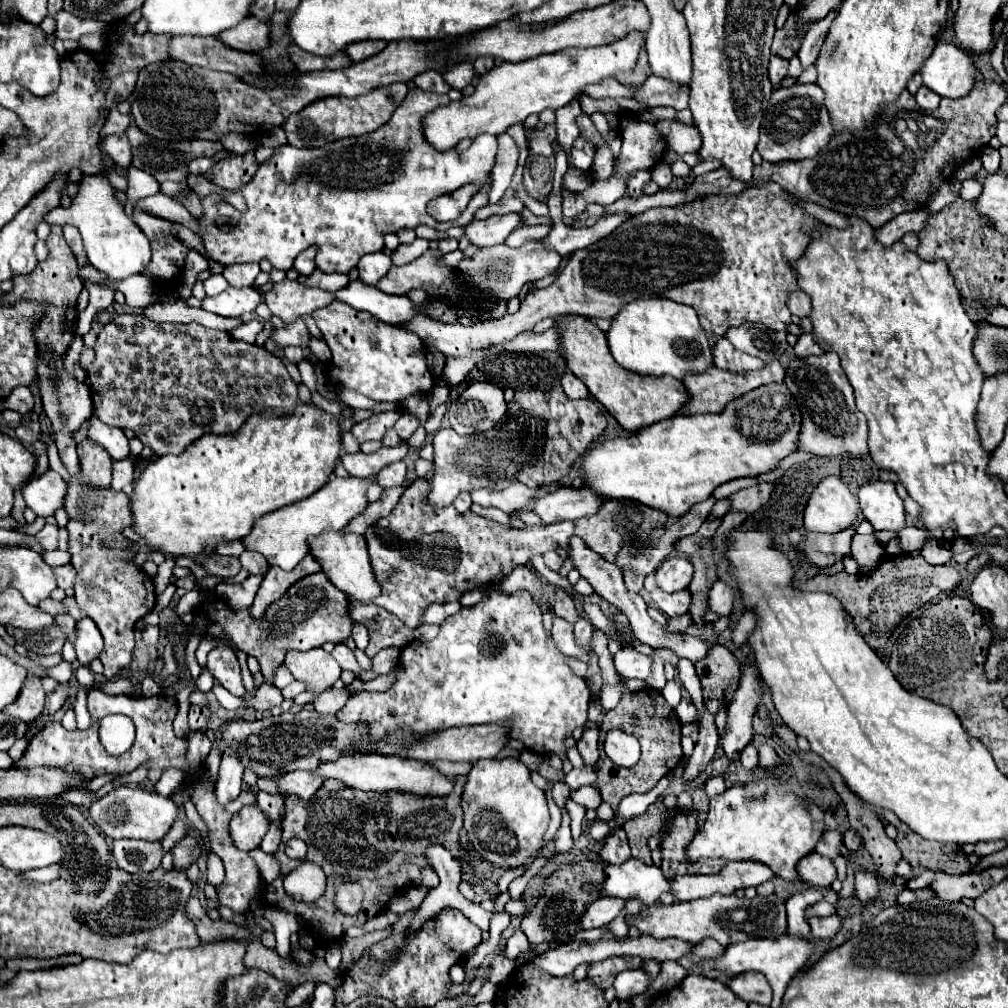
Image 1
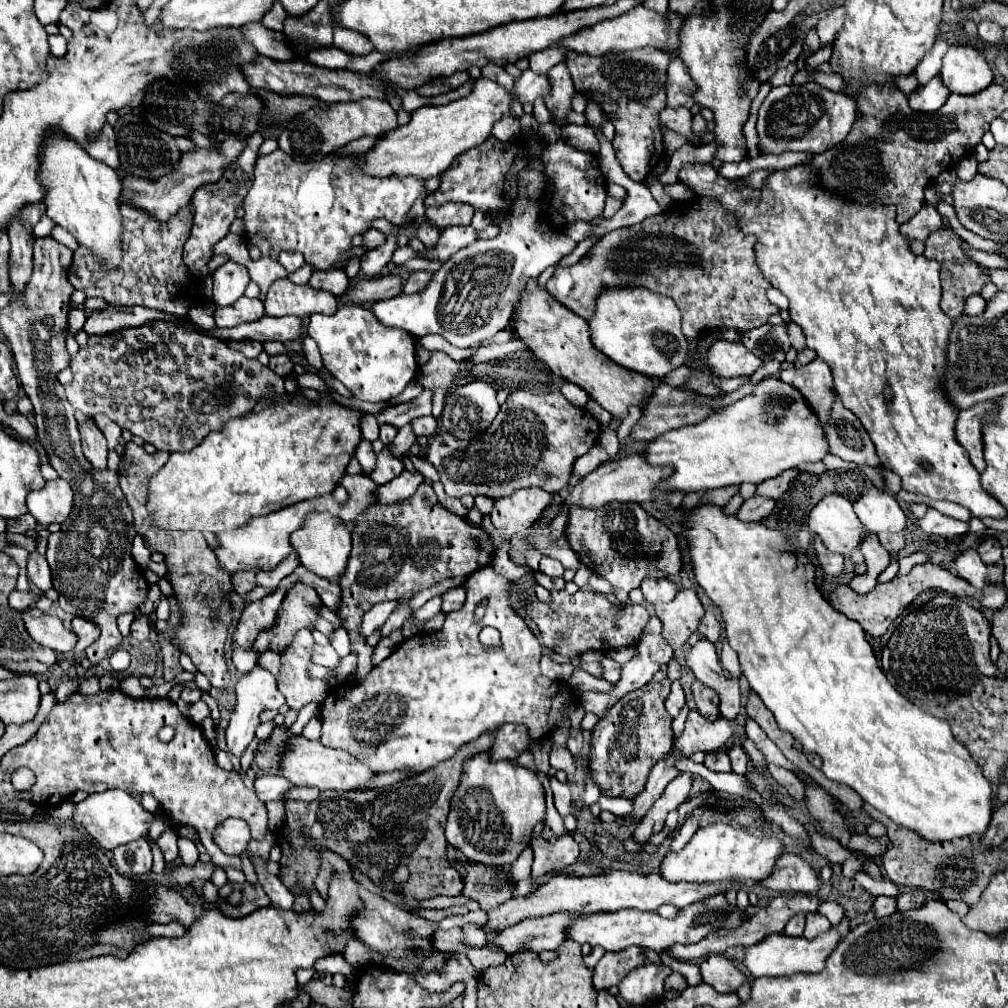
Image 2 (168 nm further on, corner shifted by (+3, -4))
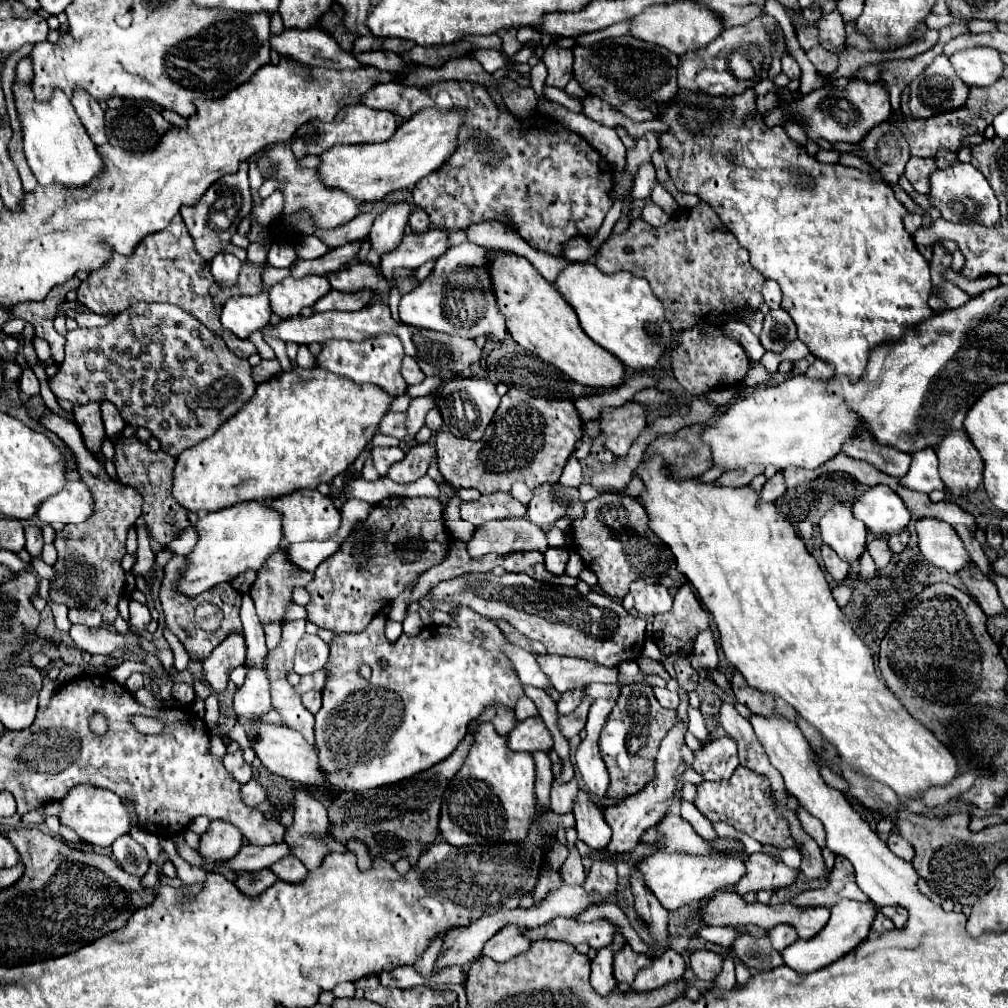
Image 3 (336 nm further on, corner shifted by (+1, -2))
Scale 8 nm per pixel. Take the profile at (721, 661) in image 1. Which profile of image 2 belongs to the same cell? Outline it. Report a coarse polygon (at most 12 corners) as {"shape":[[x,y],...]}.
{"shape":[[693,682],[699,714],[719,718],[719,700],[713,690]]}

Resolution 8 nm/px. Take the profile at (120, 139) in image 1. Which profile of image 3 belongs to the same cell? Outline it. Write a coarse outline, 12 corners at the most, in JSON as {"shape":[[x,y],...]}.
{"shape":[[81,88],[71,100],[81,124],[99,146],[107,142],[105,112]]}

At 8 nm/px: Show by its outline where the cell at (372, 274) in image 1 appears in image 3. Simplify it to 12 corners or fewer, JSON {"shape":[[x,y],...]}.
{"shape":[[397,202],[375,220],[369,242],[383,256],[393,252],[409,220]]}

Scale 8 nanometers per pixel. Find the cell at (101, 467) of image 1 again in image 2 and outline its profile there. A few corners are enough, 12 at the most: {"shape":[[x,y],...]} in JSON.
{"shape":[[87,418],[79,424],[83,452],[95,468],[107,468],[107,440]]}

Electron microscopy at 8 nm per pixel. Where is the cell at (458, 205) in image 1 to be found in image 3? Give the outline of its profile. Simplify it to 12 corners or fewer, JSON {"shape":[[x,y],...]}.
{"shape":[[371,86],[411,118],[465,108],[413,190],[437,228],[499,220],[533,248],[593,236],[613,166],[533,136],[485,86]]}

